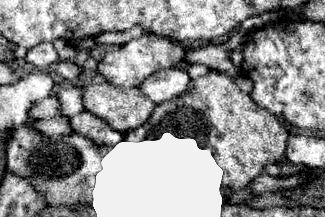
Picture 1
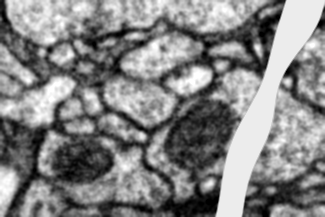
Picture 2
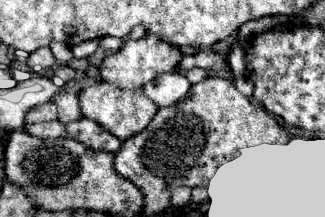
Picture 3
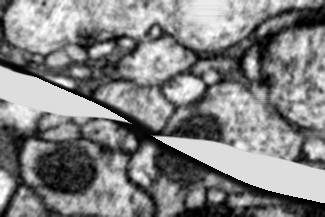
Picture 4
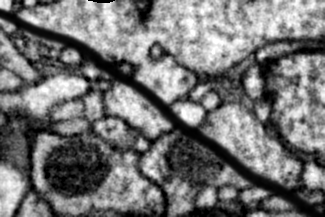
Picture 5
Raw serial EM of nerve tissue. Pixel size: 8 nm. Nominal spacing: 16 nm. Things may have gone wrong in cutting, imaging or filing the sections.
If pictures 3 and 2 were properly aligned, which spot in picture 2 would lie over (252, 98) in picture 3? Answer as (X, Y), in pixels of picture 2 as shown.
(294, 91)

